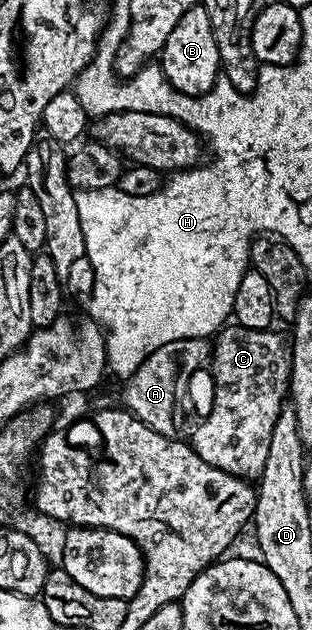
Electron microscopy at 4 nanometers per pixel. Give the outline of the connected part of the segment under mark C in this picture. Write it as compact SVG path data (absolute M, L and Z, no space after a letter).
M229 323L216 334L211 345L213 406L210 407L205 422L191 436L191 444L203 463L211 463L211 467L219 467L219 471L227 471L236 477L260 478L263 467L267 467L267 447L271 447L271 431L275 431L275 419L279 419L287 397L290 346L286 338L284 341L279 334L273 332L272 328L248 329Z

